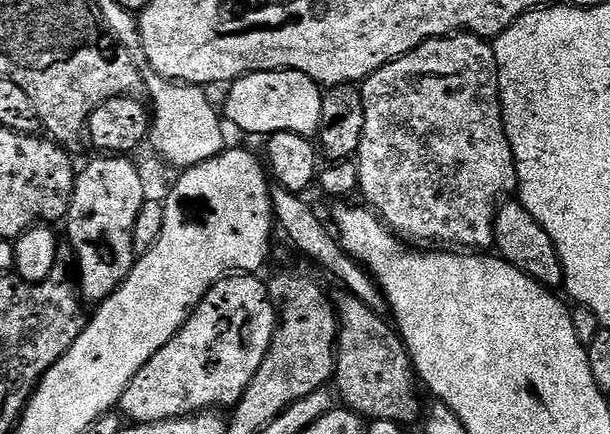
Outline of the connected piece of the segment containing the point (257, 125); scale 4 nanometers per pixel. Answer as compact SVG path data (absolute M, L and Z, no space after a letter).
M259 70L255 74L244 74L243 77L235 79L230 83L227 94L227 114L225 110L225 118L228 123L231 122L235 126L240 126L247 134L263 134L262 136L270 136L277 132L289 132L290 134L300 134L306 138L314 139L319 133L319 128L322 126L321 120L321 104L323 103L324 91L321 89L319 83L314 82L309 76L305 76L305 72L297 72L296 70Z

